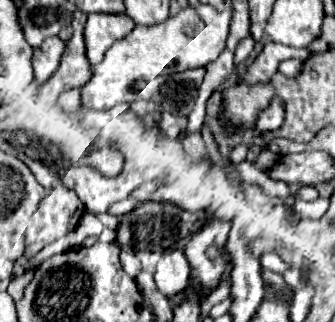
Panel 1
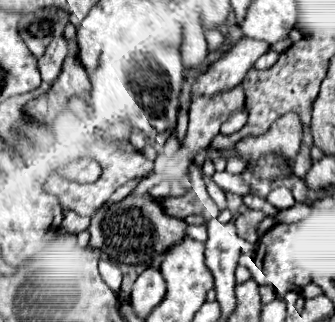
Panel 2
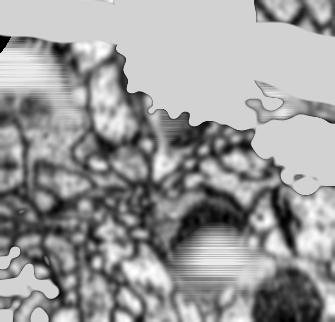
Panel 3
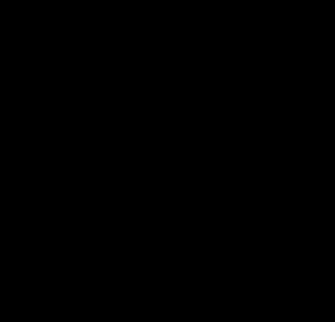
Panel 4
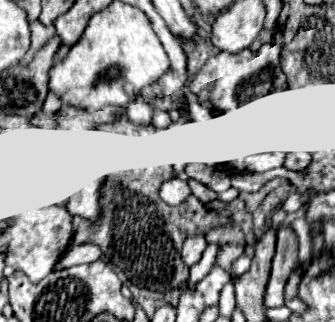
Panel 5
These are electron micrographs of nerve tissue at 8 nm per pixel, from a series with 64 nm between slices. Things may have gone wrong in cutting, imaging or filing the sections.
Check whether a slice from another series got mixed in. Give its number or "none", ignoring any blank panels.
none

